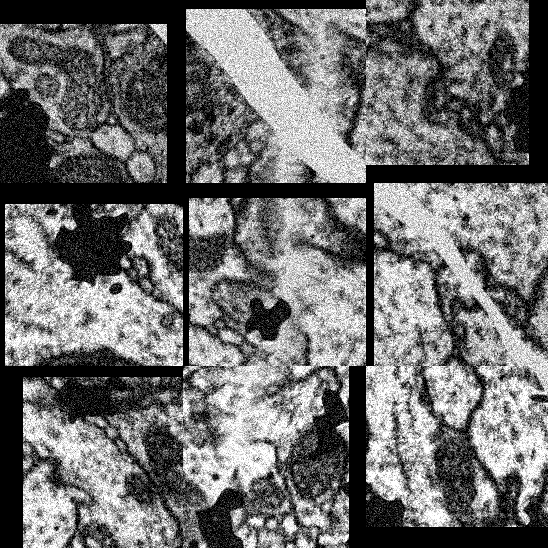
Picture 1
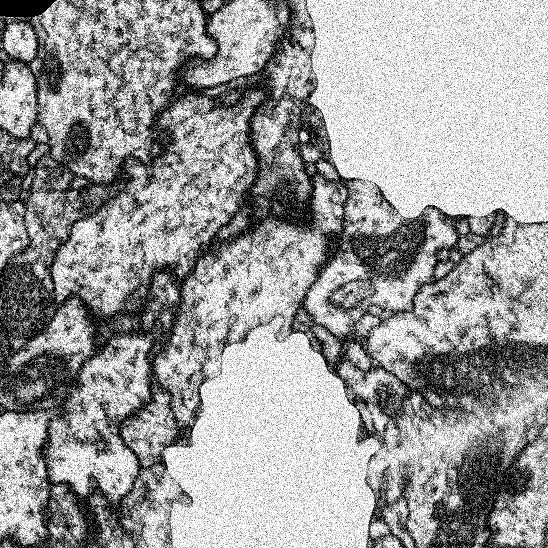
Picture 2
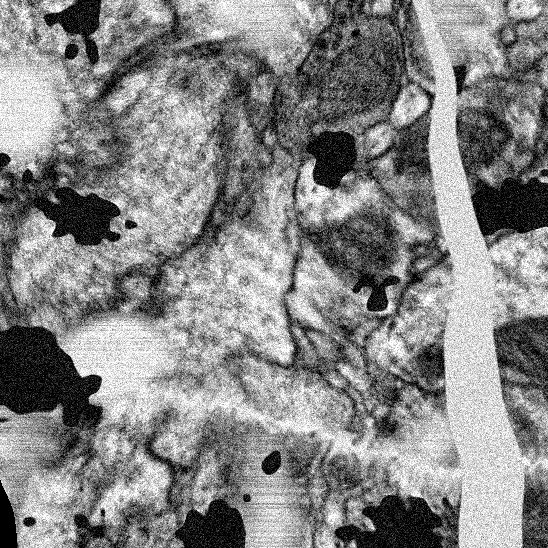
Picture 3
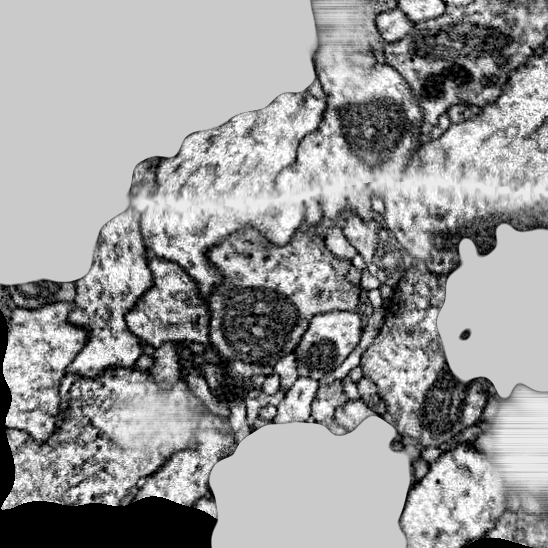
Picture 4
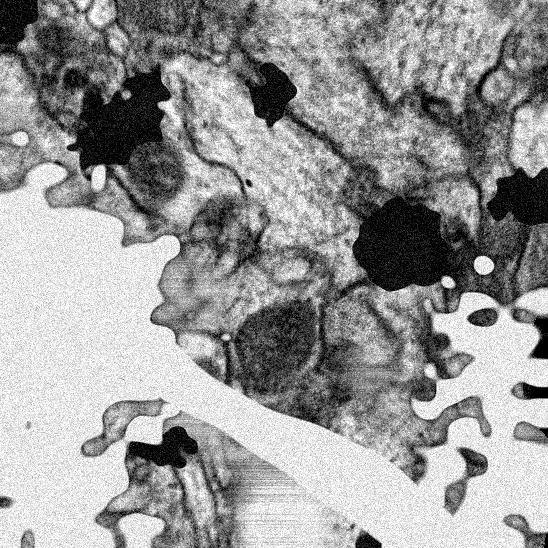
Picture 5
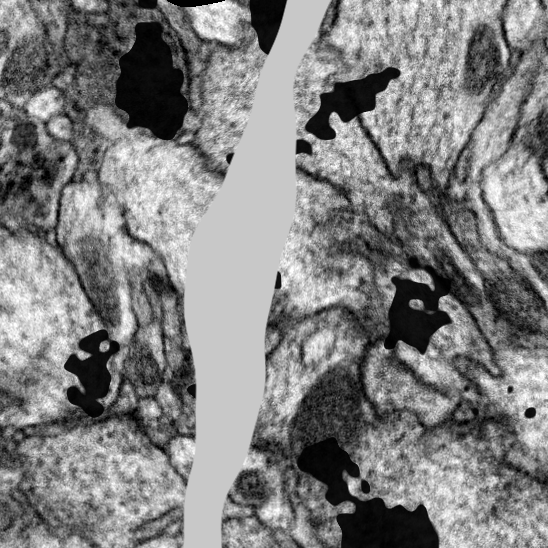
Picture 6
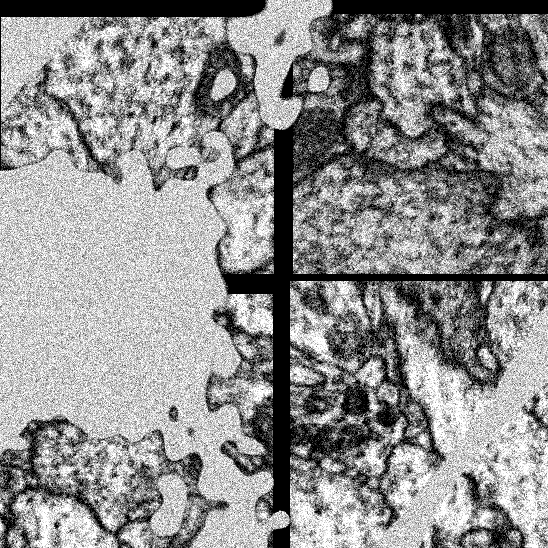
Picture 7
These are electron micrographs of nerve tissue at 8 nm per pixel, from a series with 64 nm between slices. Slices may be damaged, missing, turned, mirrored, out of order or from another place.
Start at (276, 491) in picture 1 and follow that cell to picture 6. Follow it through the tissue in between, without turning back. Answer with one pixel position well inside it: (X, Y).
(247, 474)

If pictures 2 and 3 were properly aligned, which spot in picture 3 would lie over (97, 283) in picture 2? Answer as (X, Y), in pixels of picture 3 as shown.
(55, 295)

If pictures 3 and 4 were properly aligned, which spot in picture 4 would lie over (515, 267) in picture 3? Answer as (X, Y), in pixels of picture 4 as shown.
(472, 155)

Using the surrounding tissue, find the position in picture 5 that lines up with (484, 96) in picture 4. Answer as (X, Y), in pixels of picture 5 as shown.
(50, 99)

